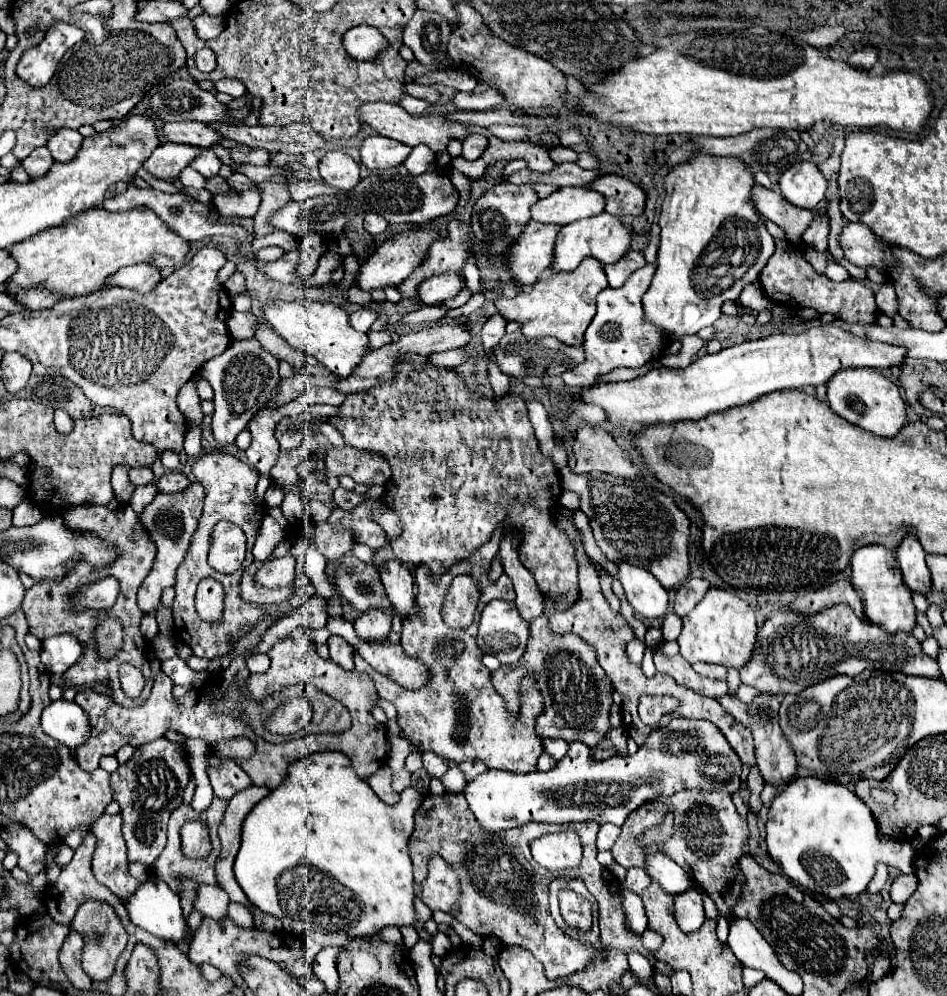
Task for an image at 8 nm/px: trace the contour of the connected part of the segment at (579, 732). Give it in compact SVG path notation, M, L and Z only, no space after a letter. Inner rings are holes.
M546 615L534 619L530 623L530 639L526 645L526 651L522 659L514 665L500 665L492 673L492 685L498 695L504 697L506 709L510 717L518 717L518 681L520 675L526 675L526 671L536 669L540 673L538 677L538 689L542 689L544 695L544 713L536 719L538 733L548 739L564 739L566 743L582 741L588 747L594 747L602 737L608 735L608 711L612 705L612 685L606 673L602 673L602 667L598 665L594 657L594 649L580 641L576 635L552 635L548 631L548 619Z

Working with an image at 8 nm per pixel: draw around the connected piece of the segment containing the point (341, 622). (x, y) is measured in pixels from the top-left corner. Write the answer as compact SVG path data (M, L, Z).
M329 617L326 628L343 637L378 673L390 677L398 685L406 689L420 689L428 681L426 667L406 657L400 645L394 645L388 639L363 641L357 636L353 624L342 617Z

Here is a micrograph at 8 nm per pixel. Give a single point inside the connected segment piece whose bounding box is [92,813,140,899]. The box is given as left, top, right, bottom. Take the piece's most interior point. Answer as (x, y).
(110, 864)

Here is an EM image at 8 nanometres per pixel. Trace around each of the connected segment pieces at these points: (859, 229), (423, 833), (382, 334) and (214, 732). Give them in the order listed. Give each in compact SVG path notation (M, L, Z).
M846 221L840 231L840 247L844 249L844 255L848 261L852 261L858 267L876 265L880 269L892 267L894 257L886 243L878 241L874 233L862 223L850 223Z
M446 791L442 795L426 795L414 815L414 831L412 831L410 843L408 843L410 859L414 865L414 881L422 883L427 877L428 853L436 851L438 855L442 855L446 859L446 863L450 863L450 867L460 877L460 899L452 907L452 917L456 921L460 921L462 925L472 929L476 935L482 935L482 937L496 935L504 945L510 945L510 947L516 945L516 947L530 951L544 965L548 979L568 977L568 975L576 973L578 969L584 969L590 963L592 951L590 951L590 947L584 947L576 939L568 939L564 935L564 931L560 931L556 927L554 919L550 917L550 909L548 909L548 885L554 879L554 875L548 869L540 869L540 865L530 855L530 841L534 841L536 837L540 837L544 833L552 833L552 831L560 831L560 829L570 829L570 825L560 827L560 825L528 823L522 827L508 829L506 833L504 831L498 831L498 833L486 831L478 825L478 821L474 821L474 815L468 807L464 791L460 791L460 793Z
M370 331L368 336L370 348L367 353L369 353L371 350L378 349L386 344L392 343L392 338L387 331Z
M158 673L148 701L144 705L132 707L132 709L118 707L110 697L106 697L102 693L88 691L88 689L78 691L74 701L84 709L84 713L90 719L88 739L74 749L74 757L76 757L78 765L84 771L94 771L94 769L98 769L98 763L102 757L116 755L116 751L124 745L140 747L144 743L160 739L166 735L166 731L176 731L184 737L202 737L204 741L208 741L208 745L214 745L220 739L232 739L236 735L250 737L254 733L254 729L250 729L240 717L234 719L230 709L226 709L226 707L218 709L214 703L214 697L208 693L204 693L202 699L192 709L180 709L172 697L172 687L174 685L172 685L170 677L164 673Z

